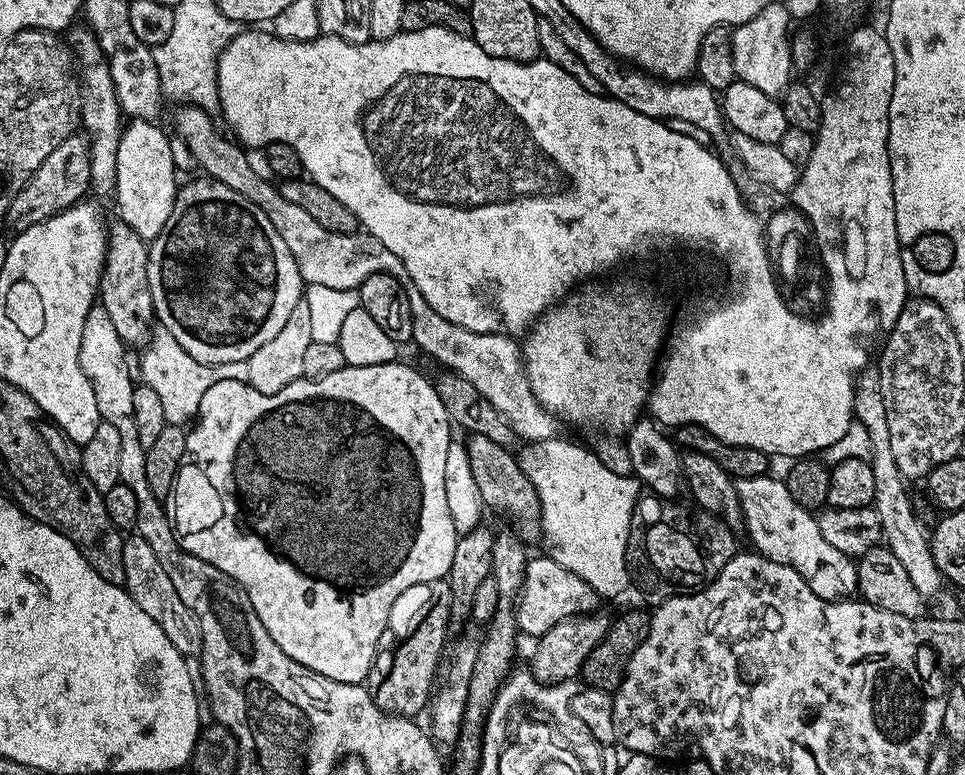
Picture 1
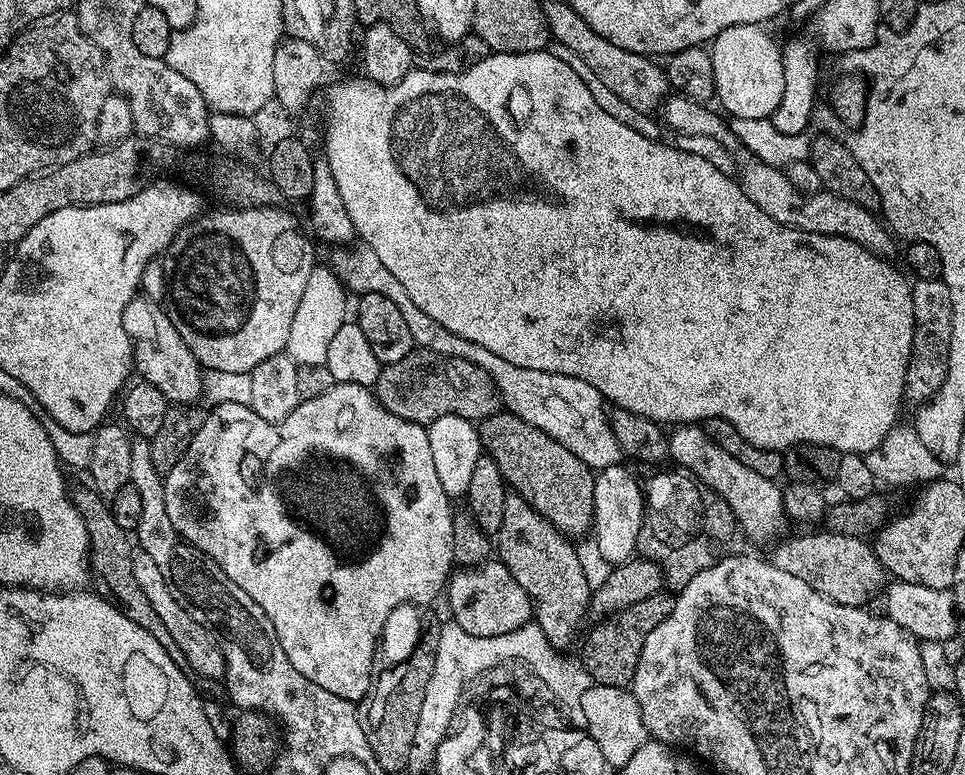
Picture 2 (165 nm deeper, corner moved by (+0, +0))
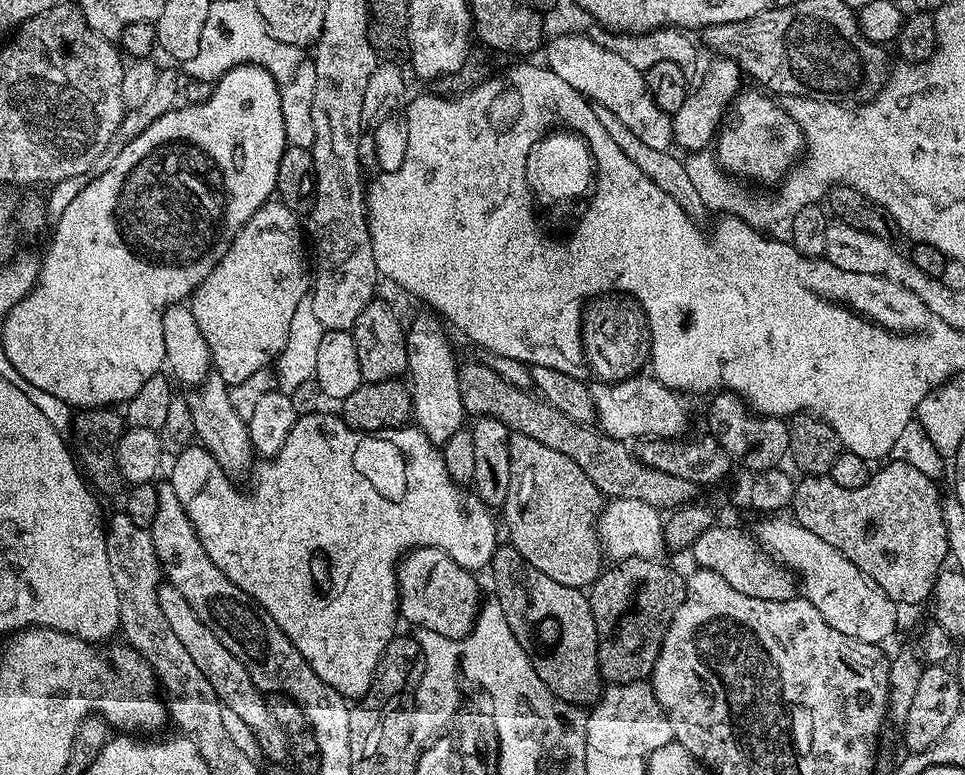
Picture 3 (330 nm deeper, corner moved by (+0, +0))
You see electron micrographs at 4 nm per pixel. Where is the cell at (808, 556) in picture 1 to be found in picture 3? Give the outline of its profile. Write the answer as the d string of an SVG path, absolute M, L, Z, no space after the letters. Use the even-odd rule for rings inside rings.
M651 374L629 376L623 382L608 382L594 392L599 427L607 436L623 441L627 441L628 436L662 440L683 437L689 431L688 412L679 399L683 400Z

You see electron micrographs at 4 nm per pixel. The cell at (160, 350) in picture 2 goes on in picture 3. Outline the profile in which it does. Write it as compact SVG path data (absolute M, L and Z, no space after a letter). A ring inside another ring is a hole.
M212 370L197 387L187 393L186 399L193 415L195 439L215 458L224 473L239 478L248 467L251 469L254 449L248 437L248 426L232 404L232 394L224 379Z

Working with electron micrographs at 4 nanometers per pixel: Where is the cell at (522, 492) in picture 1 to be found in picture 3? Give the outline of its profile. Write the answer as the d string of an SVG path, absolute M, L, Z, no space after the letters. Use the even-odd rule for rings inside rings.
M511 546L497 547L492 555L491 572L492 580L496 583L494 599L502 606L502 614L514 638L518 638L522 650L528 652L538 678L542 678L542 682L556 695L557 700L565 700L567 704L577 706L595 704L600 699L602 681L598 666L598 630L588 596L581 589L562 586L554 582L554 578L546 578L542 570L530 566L521 552Z

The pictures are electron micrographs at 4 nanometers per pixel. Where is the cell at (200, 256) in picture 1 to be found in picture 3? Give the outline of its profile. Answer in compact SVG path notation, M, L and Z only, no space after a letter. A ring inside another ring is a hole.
M279 199L264 204L242 226L230 250L192 291L190 309L209 346L211 367L231 386L269 367L286 346L294 309L310 292L302 220Z

